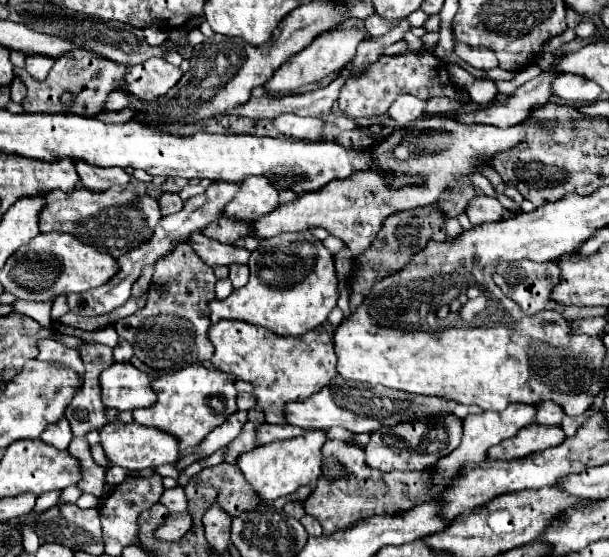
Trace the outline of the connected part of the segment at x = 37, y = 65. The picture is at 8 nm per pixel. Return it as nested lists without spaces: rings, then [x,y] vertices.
[[[28,54],[28,56],[26,56],[26,70],[28,70],[36,80],[42,80],[42,78],[46,78],[46,74],[52,70],[54,62],[56,62],[54,58],[44,56],[44,54]]]

